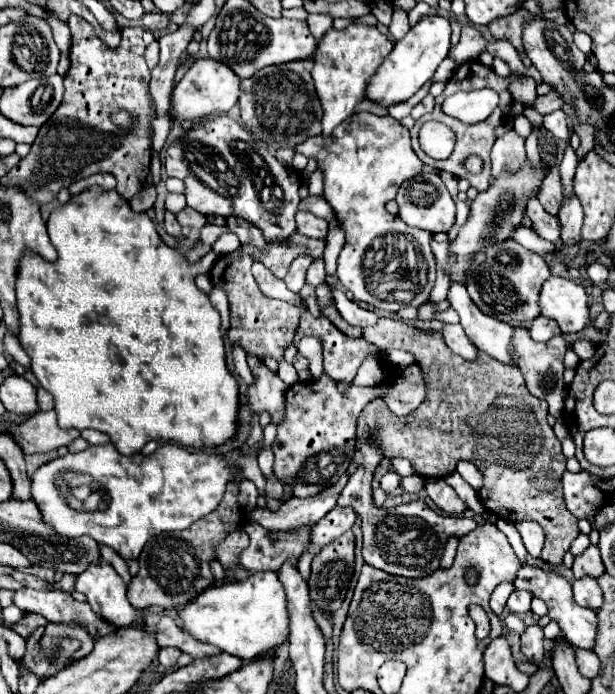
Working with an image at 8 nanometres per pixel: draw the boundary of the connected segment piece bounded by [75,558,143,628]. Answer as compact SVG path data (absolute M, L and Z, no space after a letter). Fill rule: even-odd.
M103 558L91 562L87 572L79 574L75 590L87 596L87 602L91 604L91 608L95 608L95 612L99 612L99 616L119 624L119 628L143 616L141 610L129 604L125 594L127 586L123 584L115 568Z

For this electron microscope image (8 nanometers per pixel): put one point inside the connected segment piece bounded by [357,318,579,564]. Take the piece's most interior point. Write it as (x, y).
(480, 410)

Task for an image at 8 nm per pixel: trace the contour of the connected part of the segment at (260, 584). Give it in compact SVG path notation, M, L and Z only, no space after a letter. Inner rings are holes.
M255 572L245 582L209 586L189 604L179 608L177 618L183 624L183 632L205 644L213 644L223 652L241 656L243 660L253 660L267 650L279 648L289 632L285 592L277 572Z

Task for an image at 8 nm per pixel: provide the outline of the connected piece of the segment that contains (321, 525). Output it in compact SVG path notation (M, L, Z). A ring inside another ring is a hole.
M333 508L325 518L321 518L311 530L311 546L313 550L321 550L355 524L357 514L349 508Z

